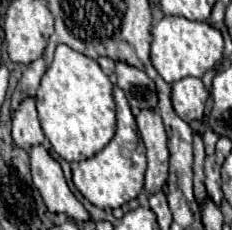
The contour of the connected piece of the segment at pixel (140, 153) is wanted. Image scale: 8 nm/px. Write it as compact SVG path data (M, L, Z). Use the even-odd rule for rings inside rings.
M113 87L113 99L117 105L117 131L115 137L109 141L107 147L103 147L97 155L91 159L73 163L73 185L77 191L91 201L95 207L101 209L117 209L125 205L127 201L135 199L143 189L143 175L147 169L146 148L137 133L135 117L127 105L125 93L121 87Z

